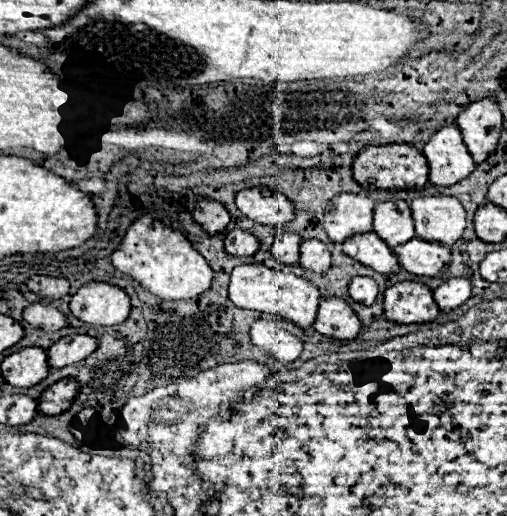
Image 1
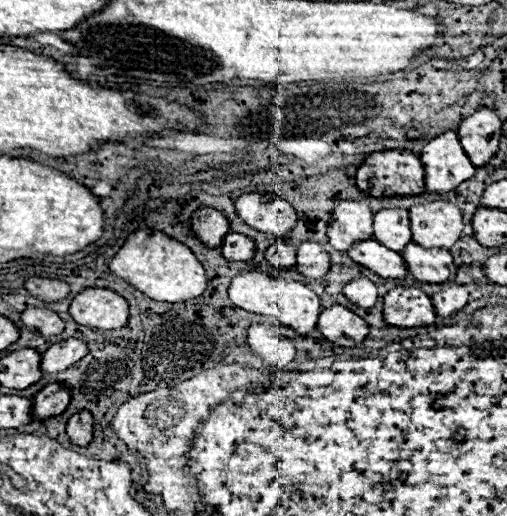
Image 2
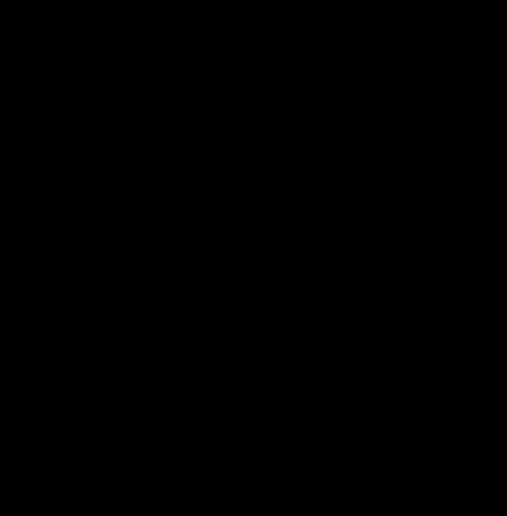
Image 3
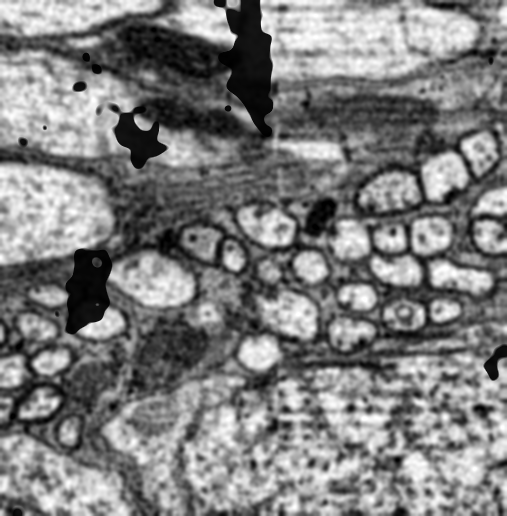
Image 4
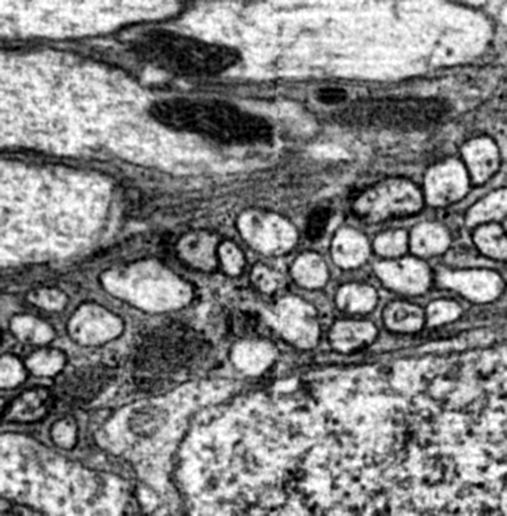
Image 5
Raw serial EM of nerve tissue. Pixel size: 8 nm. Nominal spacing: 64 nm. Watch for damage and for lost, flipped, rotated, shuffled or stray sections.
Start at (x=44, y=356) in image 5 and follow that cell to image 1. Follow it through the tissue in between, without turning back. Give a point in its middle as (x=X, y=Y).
(x=72, y=349)

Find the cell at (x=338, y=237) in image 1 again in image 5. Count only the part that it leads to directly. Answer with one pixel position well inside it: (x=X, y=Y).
(x=350, y=248)

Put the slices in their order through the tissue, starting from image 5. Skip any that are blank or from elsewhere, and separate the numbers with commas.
5, 4, 2, 1

